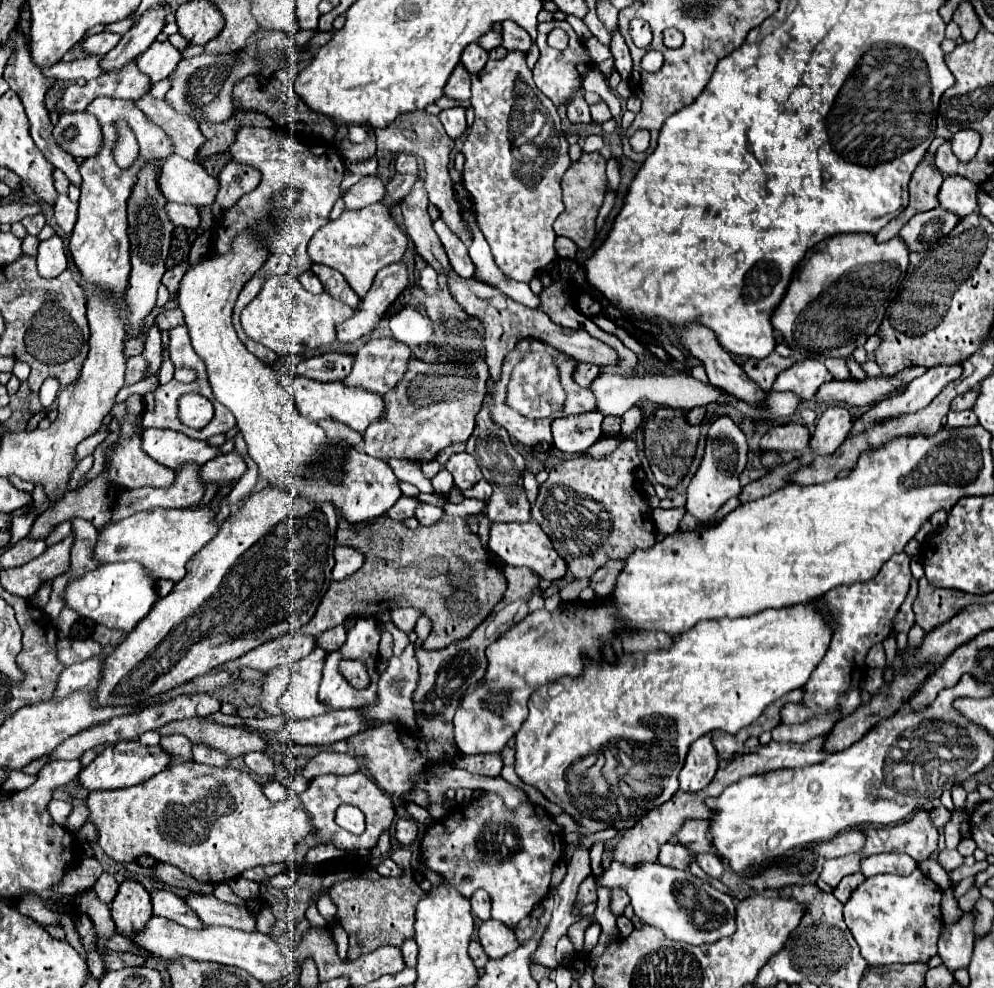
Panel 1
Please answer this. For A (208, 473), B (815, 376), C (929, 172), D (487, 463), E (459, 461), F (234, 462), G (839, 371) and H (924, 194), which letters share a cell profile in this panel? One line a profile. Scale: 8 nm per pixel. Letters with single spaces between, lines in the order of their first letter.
A F
B
C H
D
E
G

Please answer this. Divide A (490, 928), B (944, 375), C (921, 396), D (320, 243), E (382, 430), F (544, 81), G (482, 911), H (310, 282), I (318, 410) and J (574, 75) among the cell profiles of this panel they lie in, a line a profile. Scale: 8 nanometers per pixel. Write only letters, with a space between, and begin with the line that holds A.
A
B C
D
E
F J
G
H
I

